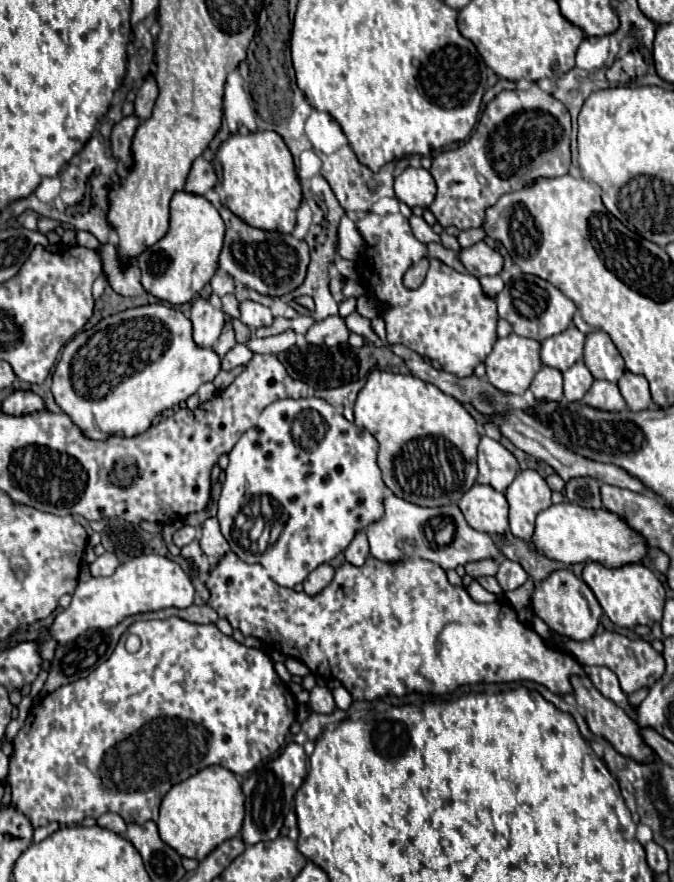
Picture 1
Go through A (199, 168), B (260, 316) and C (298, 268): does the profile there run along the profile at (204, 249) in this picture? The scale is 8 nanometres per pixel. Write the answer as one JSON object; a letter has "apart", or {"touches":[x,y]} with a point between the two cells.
{"A":{"touches":[193,192]},"B":"apart","C":{"touches":[223,239]}}

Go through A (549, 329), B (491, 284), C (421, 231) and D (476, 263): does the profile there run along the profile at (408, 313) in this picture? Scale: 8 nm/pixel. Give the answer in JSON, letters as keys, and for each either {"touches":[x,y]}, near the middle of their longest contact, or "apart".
{"A":{"touches":[496,307]},"B":{"touches":[483,290]},"C":{"touches":[413,233]},"D":{"touches":[472,274]}}

